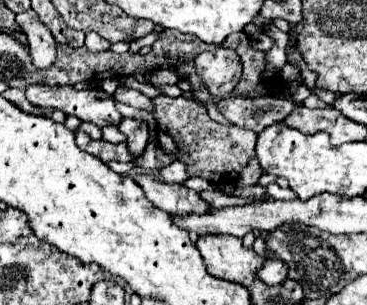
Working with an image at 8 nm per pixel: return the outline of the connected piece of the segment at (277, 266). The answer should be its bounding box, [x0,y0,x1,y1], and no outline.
[260,259,286,285]

